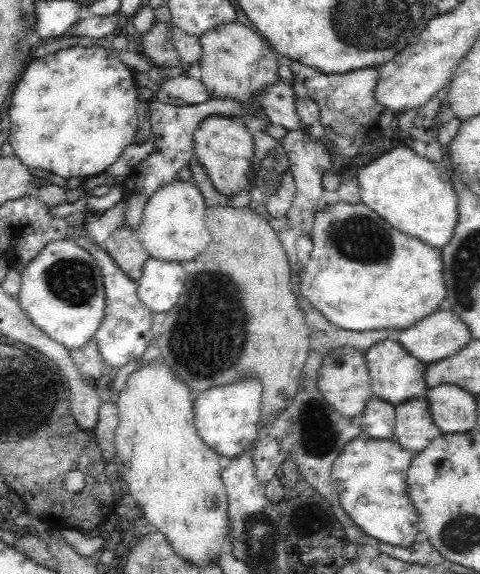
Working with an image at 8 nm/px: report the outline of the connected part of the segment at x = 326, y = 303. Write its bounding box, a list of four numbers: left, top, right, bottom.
[300,202,447,332]

